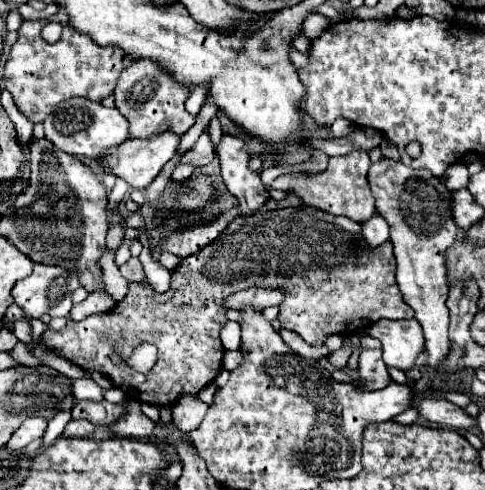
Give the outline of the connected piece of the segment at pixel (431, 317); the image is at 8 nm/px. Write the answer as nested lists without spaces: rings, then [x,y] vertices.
[[[385,157],[371,165],[367,181],[375,197],[375,211],[389,225],[389,241],[397,259],[397,285],[403,299],[413,307],[415,319],[423,327],[429,365],[437,367],[451,349],[447,337],[449,311],[445,305],[449,287],[443,257],[445,249],[453,245],[457,233],[457,225],[451,217],[451,191],[427,169],[413,169],[401,161]]]

